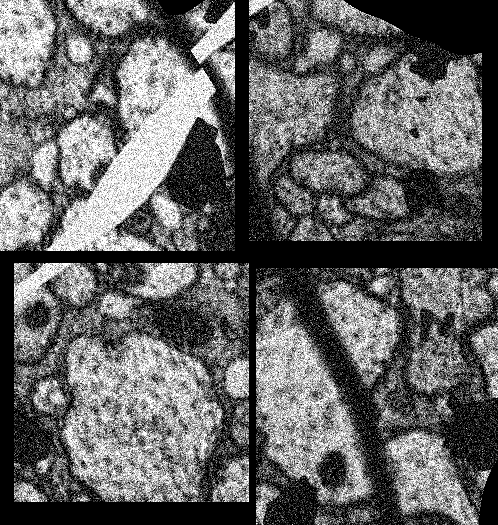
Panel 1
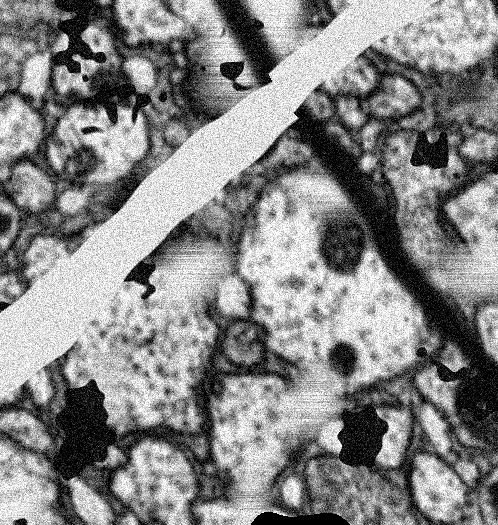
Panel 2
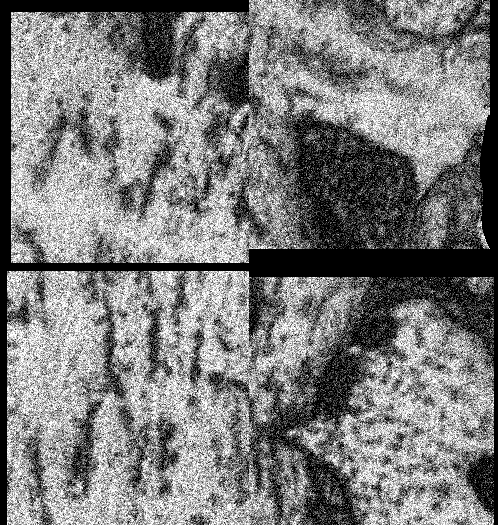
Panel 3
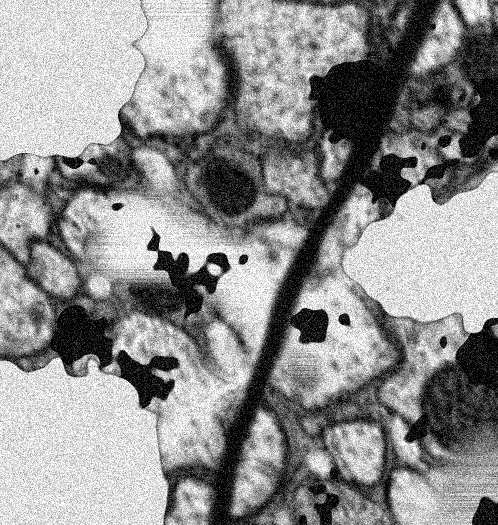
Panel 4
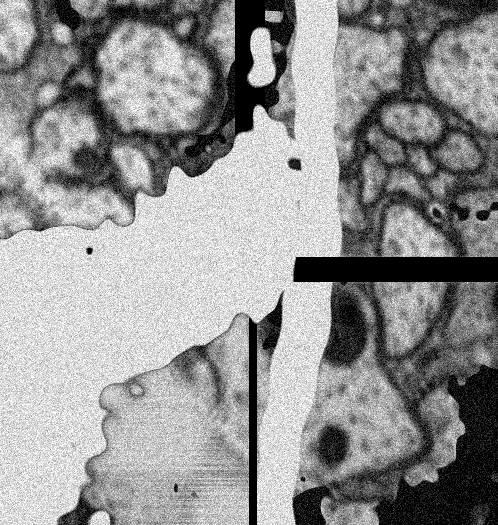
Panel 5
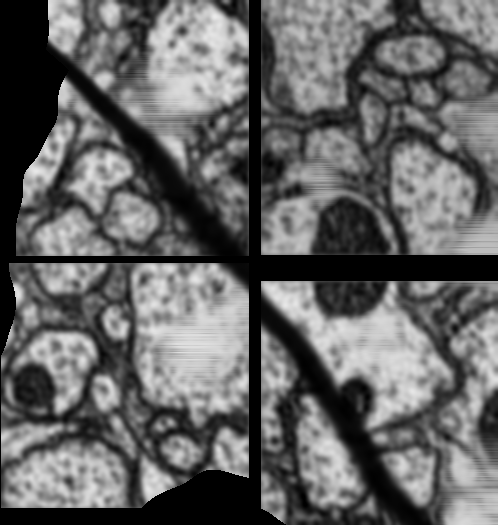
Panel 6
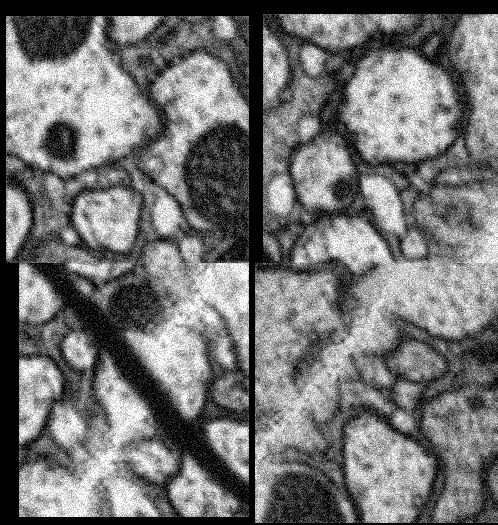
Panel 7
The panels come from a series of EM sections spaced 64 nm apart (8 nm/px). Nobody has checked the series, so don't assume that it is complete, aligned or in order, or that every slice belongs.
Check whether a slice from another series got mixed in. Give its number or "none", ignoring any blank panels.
3

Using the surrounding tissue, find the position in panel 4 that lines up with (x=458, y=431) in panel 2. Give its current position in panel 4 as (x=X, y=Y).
(x=428, y=441)

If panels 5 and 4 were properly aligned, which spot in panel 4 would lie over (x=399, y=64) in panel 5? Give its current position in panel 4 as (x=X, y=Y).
(x=360, y=40)

